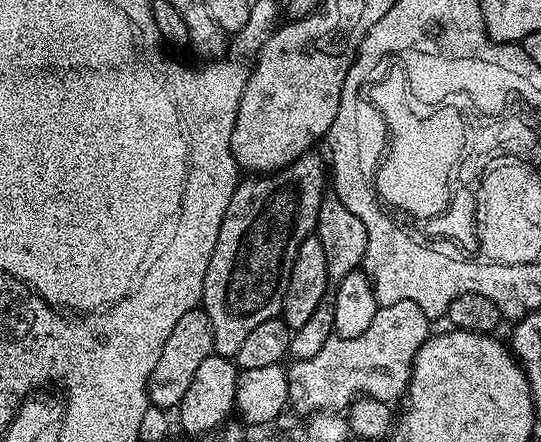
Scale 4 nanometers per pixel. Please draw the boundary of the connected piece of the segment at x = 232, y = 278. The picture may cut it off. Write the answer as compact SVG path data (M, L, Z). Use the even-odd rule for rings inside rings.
M315 151L306 152L276 172L256 174L237 183L218 230L218 242L214 246L204 283L202 307L210 318L212 350L217 356L235 358L238 350L242 350L242 341L250 335L254 326L275 320L284 311L286 286L290 282L290 270L294 270L294 258L298 258L298 246L302 246L305 238L317 231L319 206L330 180L325 157L323 160L316 155Z

